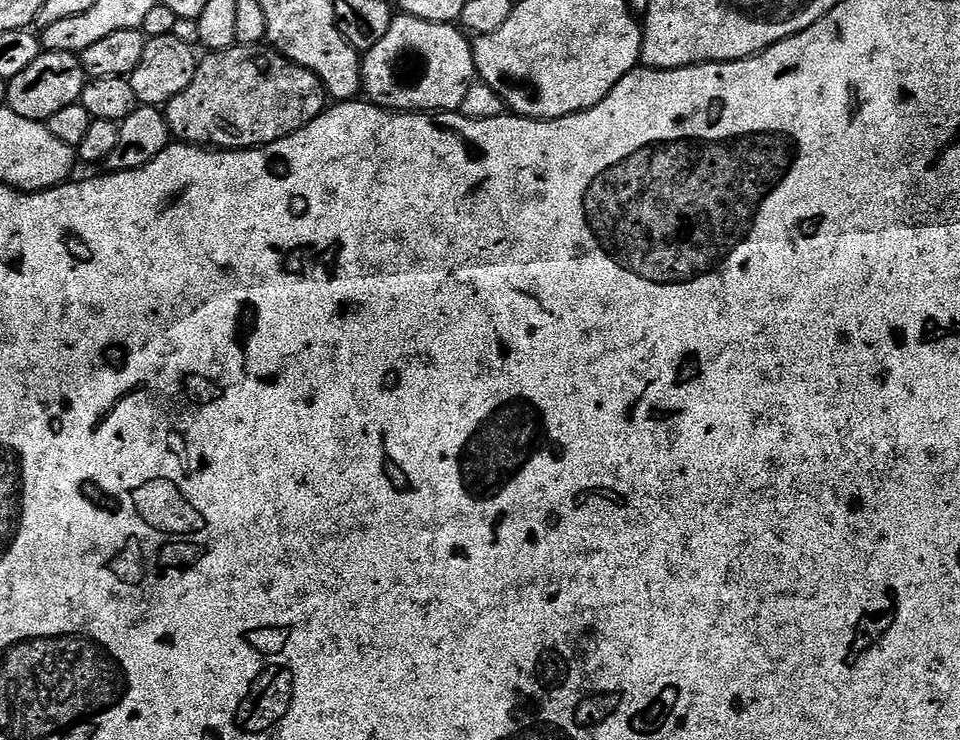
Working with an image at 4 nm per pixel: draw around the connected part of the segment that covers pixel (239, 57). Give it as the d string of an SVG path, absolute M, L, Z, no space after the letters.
M237 46L235 48L227 48L221 52L208 52L205 57L205 60L203 57L196 65L194 82L190 82L190 86L186 86L186 90L182 90L182 94L178 94L178 98L174 98L166 105L168 130L177 141L186 144L195 144L197 146L212 145L220 150L262 148L266 144L273 144L282 138L286 138L290 134L294 134L298 130L302 130L302 126L314 122L314 118L318 118L322 115L326 105L329 103L330 97L328 91L324 89L324 84L318 78L318 74L314 74L294 62L290 62L282 53L276 51L276 49L271 46Z

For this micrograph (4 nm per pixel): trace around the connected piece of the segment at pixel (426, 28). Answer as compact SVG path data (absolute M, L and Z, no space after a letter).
M407 14L397 15L393 19L390 30L386 30L382 42L378 42L378 46L363 53L360 65L363 95L378 107L390 108L393 112L425 114L455 112L462 106L462 98L466 98L466 90L470 90L470 86L476 79L472 45L469 37L456 24L426 22L422 18L414 18Z

